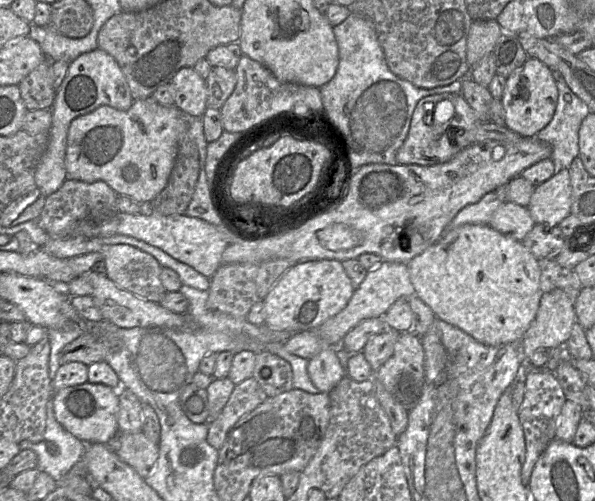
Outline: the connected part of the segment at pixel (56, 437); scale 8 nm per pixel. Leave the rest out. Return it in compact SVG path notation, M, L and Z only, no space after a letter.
M52 397L46 407L46 429L42 441L33 443L23 440L19 443L21 450L33 450L38 456L38 469L48 473L56 482L83 459L86 443L78 439L56 420Z

